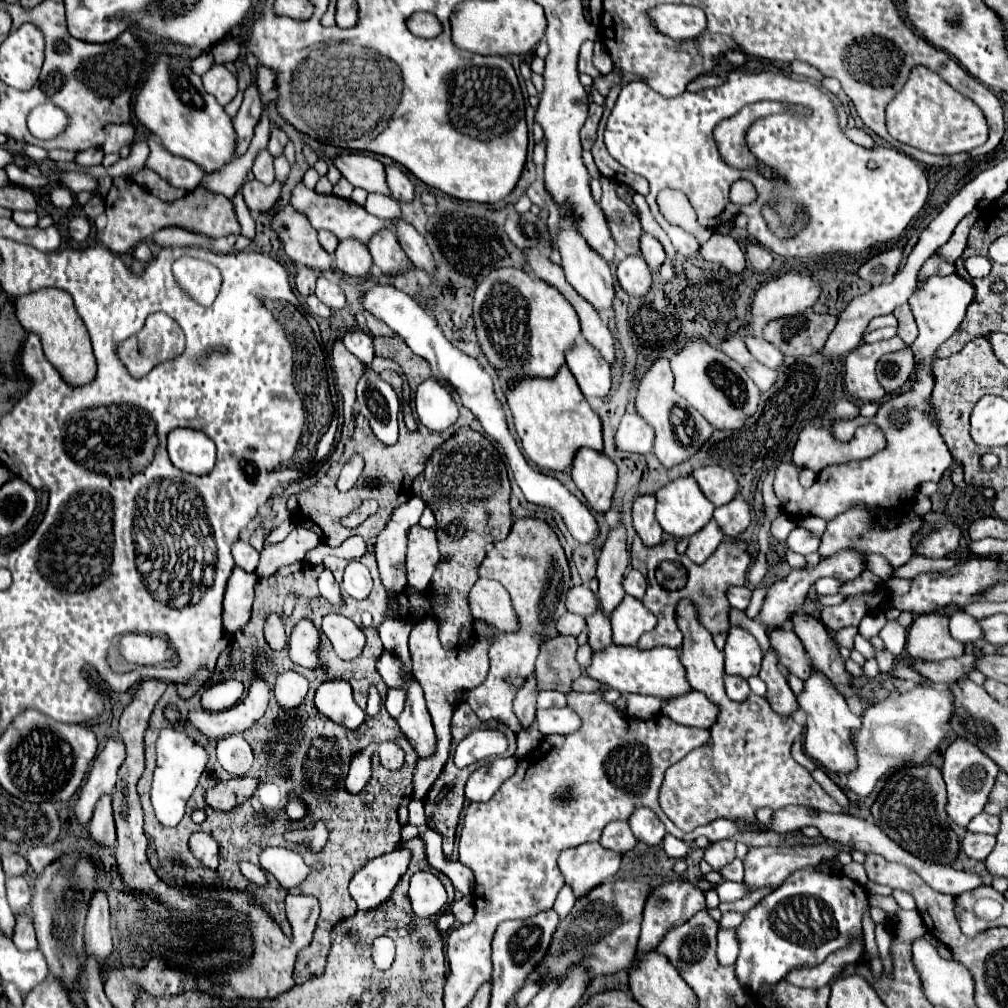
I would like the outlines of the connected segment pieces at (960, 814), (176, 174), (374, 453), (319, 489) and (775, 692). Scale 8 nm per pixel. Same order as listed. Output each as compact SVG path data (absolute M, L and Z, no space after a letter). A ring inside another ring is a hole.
M957 738L955 742L951 742L947 746L945 762L943 762L943 780L945 780L945 788L947 788L945 812L957 826L967 828L971 818L983 810L985 800L995 784L997 772L999 772L997 764L993 764L993 760L989 760L977 746L971 746L969 742L965 742L961 738Z
M149 138L149 158L145 162L145 166L155 166L155 172L167 180L173 188L183 188L183 190L193 190L199 186L199 182L203 180L205 172L201 172L201 168L197 168L197 164L185 160L185 158L177 158L171 152L167 152L163 148L163 144L157 138Z
M459 404L459 420L455 422L455 426L451 426L449 430L445 432L429 432L429 430L417 430L417 432L409 432L403 424L399 426L399 440L393 444L393 446L387 446L383 444L381 440L377 440L375 436L353 436L351 442L347 444L347 452L345 452L345 458L355 452L355 454L361 454L363 460L365 460L365 468L363 468L363 474L361 474L361 480L371 476L371 474L379 474L383 476L383 488L379 490L373 490L373 498L379 502L379 510L377 514L373 514L371 518L367 518L359 528L357 528L357 534L361 534L367 542L367 552L373 552L373 546L375 546L375 540L377 540L377 534L385 528L385 524L391 520L391 514L393 510L403 504L405 500L411 498L411 488L405 486L405 478L415 478L419 476L423 470L425 470L425 462L429 460L431 452L441 444L445 442L445 438L449 438L459 426L471 426L475 416L465 410L463 404ZM399 488L401 488L401 500L399 500Z
M343 458L343 460L337 462L337 466L331 466L329 474L326 474L321 480L313 484L312 487L309 487L309 490L303 490L297 500L300 511L305 516L303 520L310 520L315 524L315 530L313 530L313 532L317 532L325 544L331 544L331 540L345 540L345 538L349 538L349 536L355 534L353 530L341 526L339 520L345 518L345 516L349 516L349 512L353 512L355 508L359 508L359 504L361 504L361 502L365 500L365 496L367 496L365 488L361 488L361 484L359 484L359 480L357 480L357 484L355 484L353 490L349 490L349 492L339 492L336 486L337 476L339 476L339 468L341 468L345 462L347 462L347 460Z
M769 648L763 656L763 666L761 666L759 678L767 684L765 698L769 700L771 708L775 712L781 712L783 716L791 716L797 710L797 700L787 684L785 670L781 670L777 654L773 648Z

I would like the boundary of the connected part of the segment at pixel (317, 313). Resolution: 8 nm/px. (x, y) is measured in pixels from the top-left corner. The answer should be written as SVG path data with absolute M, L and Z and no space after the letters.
M313 294L313 296L307 296L305 298L305 304L307 304L307 310L311 316L315 318L329 318L331 316L331 308L327 308L323 302L319 302L319 298Z

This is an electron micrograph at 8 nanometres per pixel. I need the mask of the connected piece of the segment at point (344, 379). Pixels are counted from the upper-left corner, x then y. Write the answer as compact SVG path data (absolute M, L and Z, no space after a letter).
M341 340L333 343L330 356L336 378L335 385L343 402L344 422L340 436L350 436L354 418L355 384L357 376L361 376L361 364L357 364L357 358L349 354Z

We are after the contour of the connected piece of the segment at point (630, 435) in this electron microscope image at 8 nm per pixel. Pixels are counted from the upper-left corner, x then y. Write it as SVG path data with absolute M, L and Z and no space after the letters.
M627 412L617 430L617 448L637 454L647 454L653 450L653 428L641 420L637 412Z

